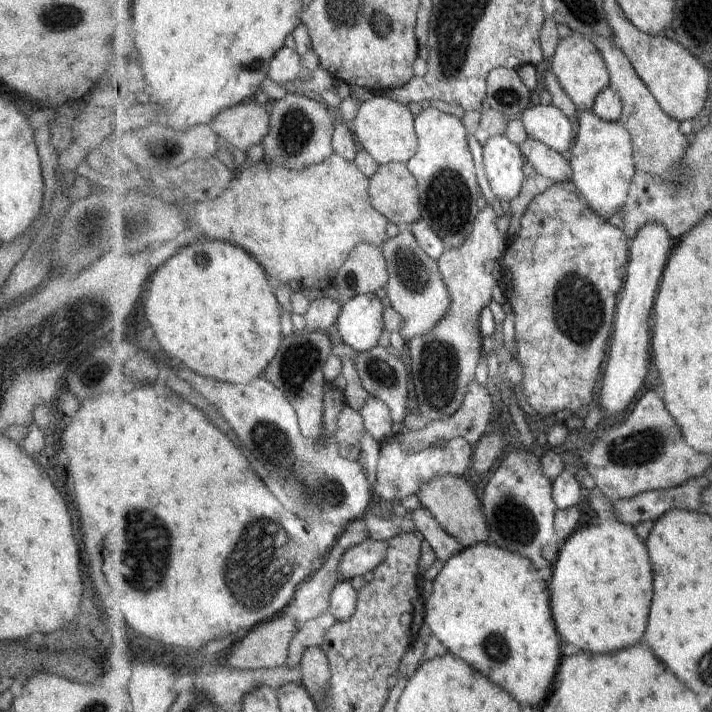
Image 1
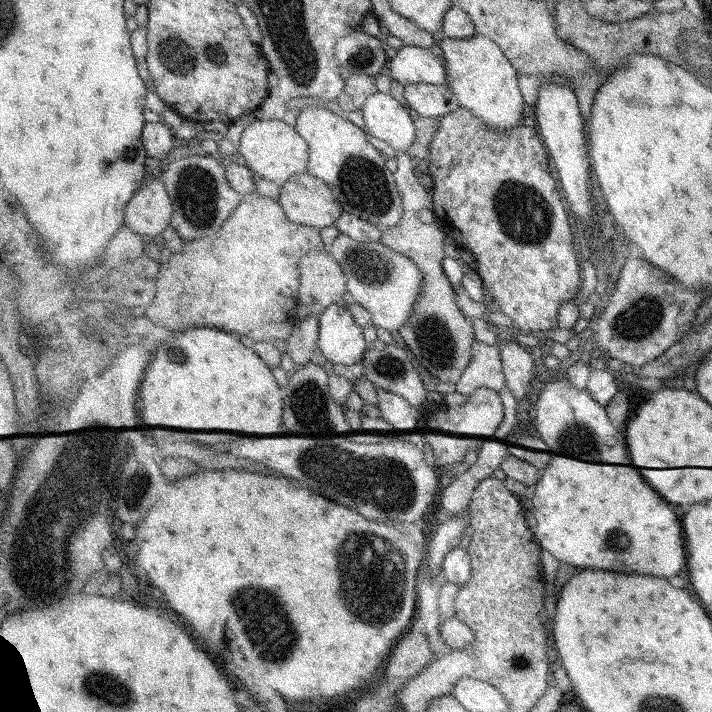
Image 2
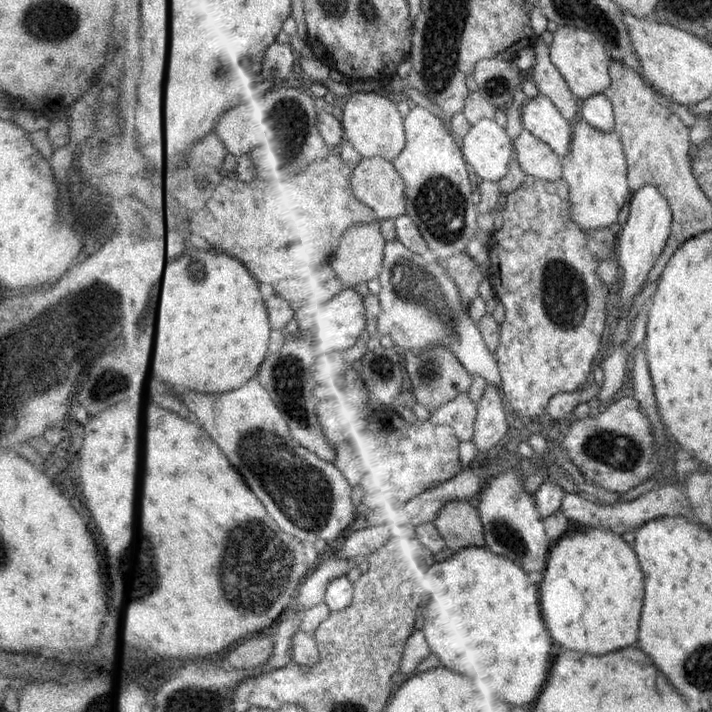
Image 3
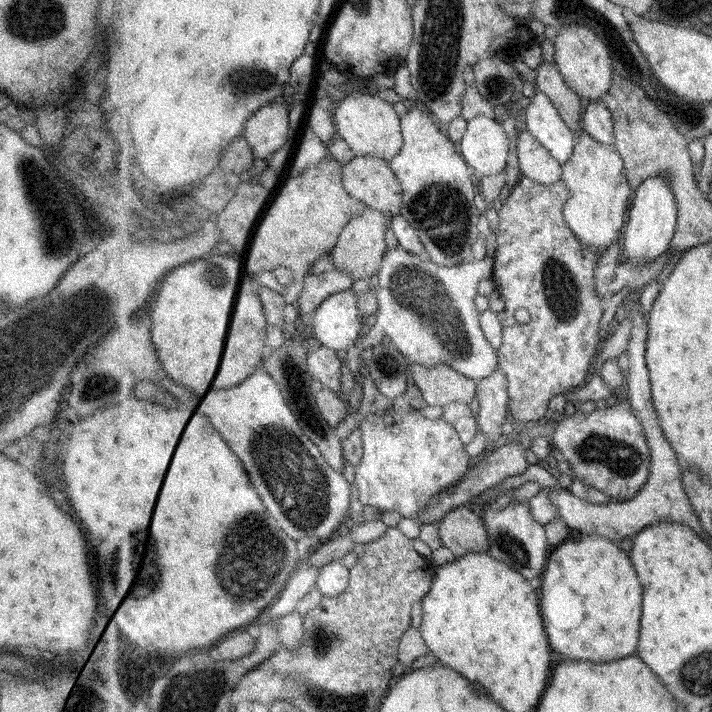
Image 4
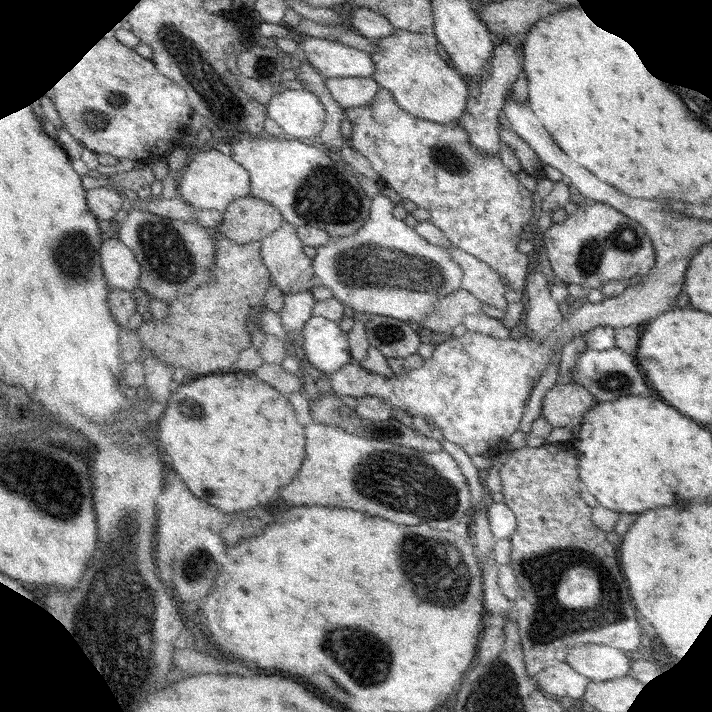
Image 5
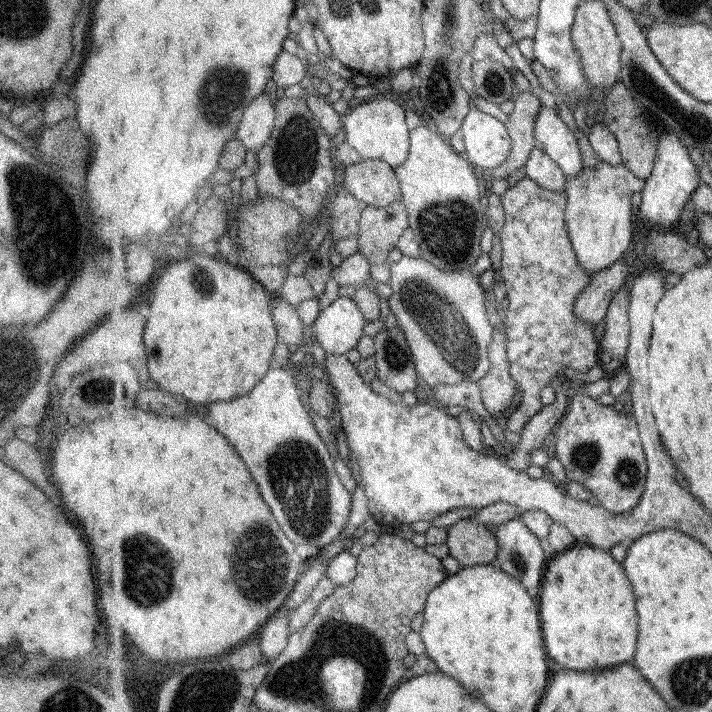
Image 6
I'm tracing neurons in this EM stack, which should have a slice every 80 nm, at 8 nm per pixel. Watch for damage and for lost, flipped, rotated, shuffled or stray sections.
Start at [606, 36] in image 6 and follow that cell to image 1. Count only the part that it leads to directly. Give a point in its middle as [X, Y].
[579, 67]

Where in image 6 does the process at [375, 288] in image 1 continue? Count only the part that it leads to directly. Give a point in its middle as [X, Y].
[380, 231]

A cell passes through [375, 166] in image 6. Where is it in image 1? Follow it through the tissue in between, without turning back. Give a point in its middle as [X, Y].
[394, 190]

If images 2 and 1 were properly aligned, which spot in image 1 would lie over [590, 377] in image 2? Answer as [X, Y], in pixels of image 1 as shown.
[556, 480]

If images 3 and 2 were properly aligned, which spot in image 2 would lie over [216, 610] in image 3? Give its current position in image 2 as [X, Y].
[356, 634]

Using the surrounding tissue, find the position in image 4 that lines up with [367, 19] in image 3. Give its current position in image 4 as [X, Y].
[363, 18]

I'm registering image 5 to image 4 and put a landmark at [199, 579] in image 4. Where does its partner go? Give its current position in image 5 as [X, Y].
[416, 620]

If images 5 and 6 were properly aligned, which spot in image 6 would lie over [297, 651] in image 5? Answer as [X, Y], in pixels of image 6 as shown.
[105, 521]

